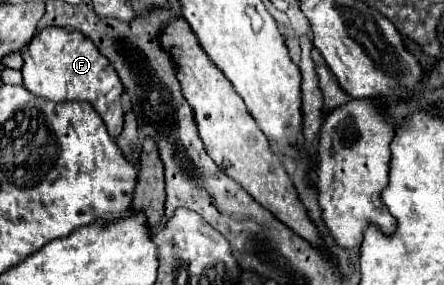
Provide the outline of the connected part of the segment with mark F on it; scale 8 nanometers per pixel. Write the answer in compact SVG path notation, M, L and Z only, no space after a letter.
M58 26L44 28L40 34L32 38L28 50L24 52L24 66L22 66L24 86L50 102L74 102L82 100L92 104L92 108L102 116L106 130L112 138L120 136L124 124L124 110L122 110L122 82L112 68L112 64L96 50L90 38L72 30L64 30Z

